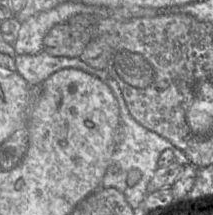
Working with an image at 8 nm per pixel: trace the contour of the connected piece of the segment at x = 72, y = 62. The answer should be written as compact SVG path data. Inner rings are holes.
M44 50L36 55L16 55L16 71L31 87L39 87L53 73L64 68L75 68L91 74L101 81L109 78L106 70L95 69L84 63L79 57L51 56Z

